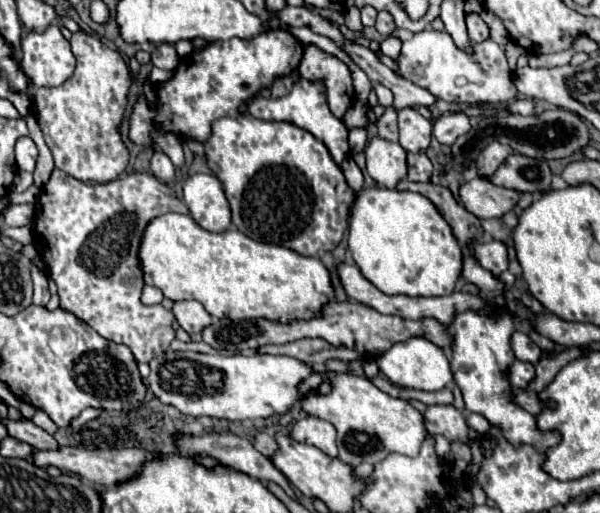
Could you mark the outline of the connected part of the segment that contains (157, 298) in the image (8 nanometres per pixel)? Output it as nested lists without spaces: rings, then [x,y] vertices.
[[[145,286],[141,300],[143,300],[143,304],[159,304],[163,300],[163,292],[155,286]]]

